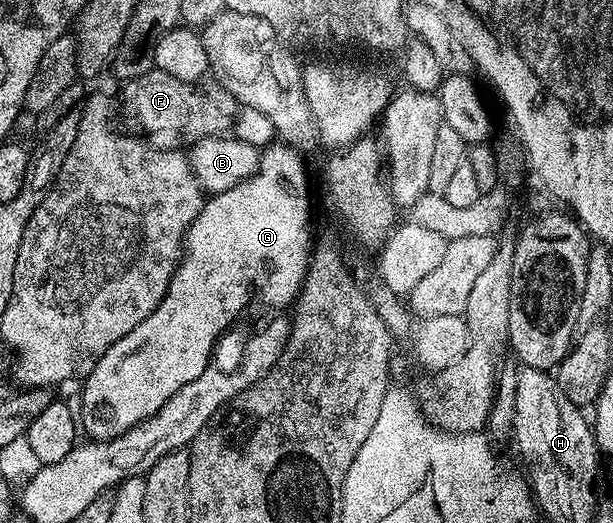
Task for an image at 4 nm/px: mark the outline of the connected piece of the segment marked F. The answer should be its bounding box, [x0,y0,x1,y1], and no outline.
[120,69,239,151]

